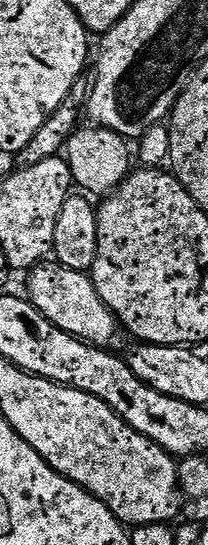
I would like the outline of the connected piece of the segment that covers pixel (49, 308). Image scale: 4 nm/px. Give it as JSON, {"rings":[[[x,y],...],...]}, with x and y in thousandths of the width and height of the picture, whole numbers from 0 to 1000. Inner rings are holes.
{"rings":[[[269,479],[192,481],[144,495],[135,547],[216,583],[356,618],[438,633],[514,637],[563,604],[567,587],[486,552],[457,519],[413,499],[313,492]]]}

